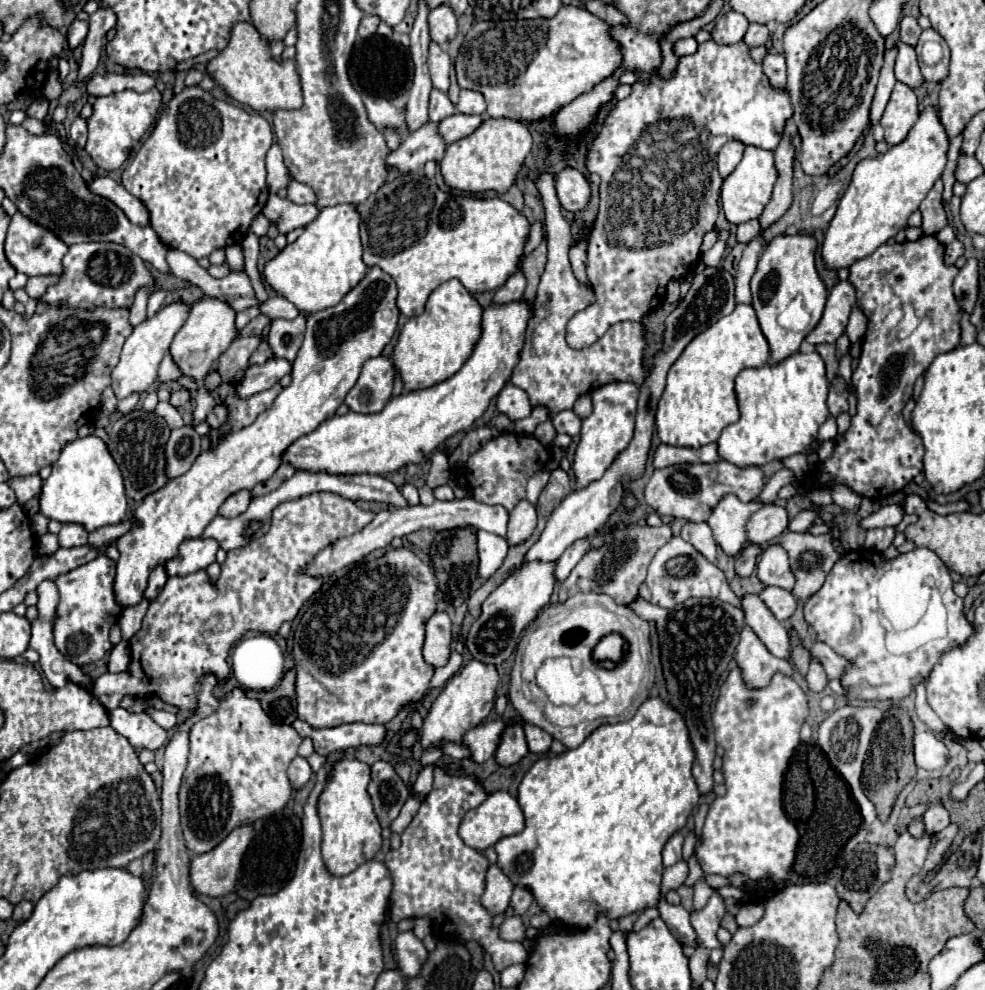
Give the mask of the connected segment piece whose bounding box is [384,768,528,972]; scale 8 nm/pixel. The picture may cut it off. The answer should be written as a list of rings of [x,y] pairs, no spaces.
[[[434,768],[434,788],[420,804],[412,824],[402,834],[402,846],[386,854],[386,868],[392,876],[390,894],[390,918],[400,922],[404,918],[430,916],[434,920],[434,934],[440,938],[476,940],[494,960],[494,968],[500,972],[512,964],[524,964],[528,952],[520,942],[506,942],[498,936],[498,928],[492,928],[492,916],[480,904],[484,888],[484,876],[488,860],[482,852],[466,846],[458,836],[458,826],[464,814],[476,804],[486,800],[484,788],[474,776],[454,774],[448,776],[442,768]]]

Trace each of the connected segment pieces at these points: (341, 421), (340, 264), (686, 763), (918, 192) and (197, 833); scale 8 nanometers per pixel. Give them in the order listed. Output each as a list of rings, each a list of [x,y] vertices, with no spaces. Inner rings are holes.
[[[522,298],[506,302],[506,304],[492,302],[488,308],[484,308],[482,336],[476,342],[472,356],[464,362],[464,366],[452,378],[448,378],[432,388],[400,394],[400,396],[392,398],[382,412],[376,412],[376,414],[348,412],[344,416],[334,416],[334,418],[326,420],[314,432],[296,440],[284,452],[284,462],[290,462],[298,470],[308,468],[308,472],[372,472],[372,474],[388,474],[410,462],[414,462],[414,464],[424,462],[442,442],[446,442],[456,432],[468,430],[478,418],[482,418],[490,400],[504,388],[514,366],[518,364],[520,352],[524,346],[526,326],[532,320],[532,316],[534,316],[534,306]]]
[[[338,204],[320,210],[320,216],[308,224],[302,236],[278,252],[264,268],[264,280],[302,314],[312,314],[336,306],[368,272],[362,260],[360,212],[356,204]]]
[[[660,698],[646,700],[638,708],[634,718],[630,718],[628,722],[600,726],[578,748],[566,750],[566,752],[550,756],[550,758],[540,758],[526,772],[526,776],[522,778],[522,782],[518,786],[518,804],[524,812],[524,830],[516,836],[506,836],[496,842],[494,850],[498,854],[498,860],[496,860],[498,868],[510,878],[510,882],[514,886],[528,888],[532,892],[538,908],[544,910],[554,920],[554,924],[584,930],[584,928],[592,926],[600,914],[606,914],[610,920],[614,920],[614,918],[622,918],[622,916],[628,916],[634,912],[642,912],[646,908],[656,908],[660,912],[660,918],[666,922],[668,930],[672,932],[672,936],[682,946],[696,946],[696,936],[694,936],[694,928],[690,924],[690,914],[686,910],[670,910],[672,906],[666,902],[666,898],[662,898],[662,892],[660,892],[660,880],[662,880],[662,870],[664,870],[660,852],[662,852],[666,840],[674,832],[684,828],[688,816],[692,814],[692,810],[698,806],[698,800],[700,800],[700,792],[696,788],[696,782],[692,780],[692,762],[694,762],[692,760],[692,744],[688,744],[688,730],[684,728],[684,720],[680,720],[680,714],[672,712],[672,708],[668,708],[668,704],[664,704]]]
[[[926,106],[900,144],[892,146],[882,156],[860,160],[852,182],[846,188],[838,210],[824,234],[822,258],[826,266],[834,270],[852,266],[856,260],[870,256],[878,246],[892,240],[898,230],[906,226],[908,216],[918,210],[934,182],[942,176],[948,146],[950,138],[940,122],[936,108]]]
[[[232,690],[212,716],[200,720],[190,732],[190,758],[180,786],[180,822],[186,848],[194,854],[210,852],[232,828],[280,812],[292,794],[286,776],[288,764],[296,758],[302,738],[288,724],[272,724],[258,700],[246,698],[242,690]]]

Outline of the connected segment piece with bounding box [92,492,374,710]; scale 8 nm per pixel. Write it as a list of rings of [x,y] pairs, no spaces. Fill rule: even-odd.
[[[314,492],[312,496],[304,496],[300,500],[292,500],[288,504],[280,504],[272,514],[270,530],[252,544],[244,548],[236,548],[228,552],[226,562],[222,564],[222,574],[218,578],[218,586],[210,586],[204,570],[188,574],[188,576],[172,576],[160,596],[150,604],[142,628],[130,640],[130,666],[122,674],[102,674],[96,678],[92,688],[94,696],[108,708],[116,708],[124,696],[160,696],[166,704],[172,704],[182,710],[192,710],[196,706],[196,688],[200,688],[200,676],[204,672],[216,672],[216,676],[226,678],[230,674],[228,654],[240,642],[240,638],[248,630],[258,630],[264,634],[278,632],[280,624],[286,620],[294,620],[298,610],[312,598],[314,592],[320,590],[322,580],[308,580],[308,576],[300,576],[300,568],[312,560],[322,548],[334,544],[338,538],[360,532],[370,520],[374,512],[360,510],[352,500],[340,500],[340,496],[332,496],[332,492]]]

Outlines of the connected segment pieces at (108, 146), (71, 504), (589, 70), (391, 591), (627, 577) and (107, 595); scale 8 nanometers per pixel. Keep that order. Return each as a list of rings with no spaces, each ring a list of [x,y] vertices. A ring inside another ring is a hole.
[[[150,88],[148,92],[134,92],[134,90],[124,90],[116,92],[110,96],[100,96],[94,102],[94,112],[88,118],[88,142],[84,150],[90,154],[94,164],[102,170],[118,170],[126,160],[130,150],[142,140],[146,130],[152,126],[158,108],[160,108],[162,96],[158,88]]]
[[[98,436],[76,438],[62,450],[58,462],[52,466],[50,478],[42,484],[40,512],[60,524],[80,524],[86,532],[126,520],[128,502],[124,494],[124,480],[106,444]]]
[[[562,6],[552,18],[506,20],[506,22],[474,22],[464,36],[456,58],[456,74],[460,88],[476,90],[486,98],[486,116],[512,118],[520,122],[536,122],[550,118],[554,112],[570,104],[574,98],[590,92],[596,84],[610,78],[622,64],[622,48],[610,34],[612,26],[590,14],[584,6]]]
[[[390,548],[384,556],[352,566],[310,602],[294,632],[294,670],[298,718],[312,728],[334,728],[350,722],[386,724],[406,704],[418,702],[428,690],[434,666],[424,662],[424,624],[436,612],[436,578],[432,568],[408,548]]]
[[[628,524],[622,528],[614,528],[612,540],[608,540],[596,550],[588,550],[584,558],[574,566],[570,576],[564,582],[560,582],[558,602],[562,604],[578,592],[596,592],[596,594],[608,594],[616,604],[628,606],[638,596],[638,588],[646,578],[646,568],[650,560],[672,536],[674,534],[670,524],[662,524],[662,526]]]
[[[98,556],[96,560],[56,578],[60,590],[60,604],[54,622],[54,642],[56,648],[78,666],[104,658],[104,654],[108,654],[112,648],[108,634],[120,614],[120,608],[112,592],[114,576],[116,562],[110,560],[108,556]]]

